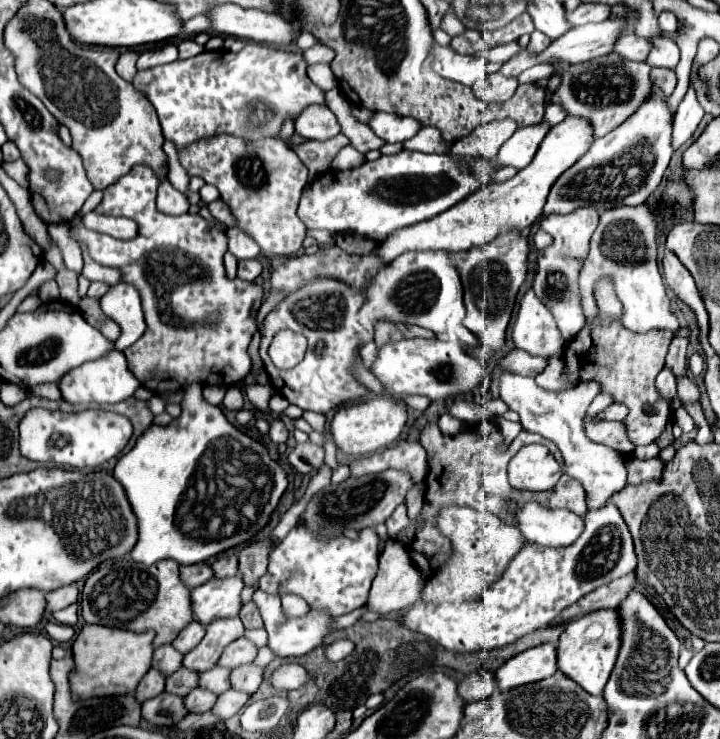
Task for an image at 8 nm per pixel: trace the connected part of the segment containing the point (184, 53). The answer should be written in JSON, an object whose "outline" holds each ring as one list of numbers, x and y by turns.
{"outline":[[186,39,178,45,180,49,180,59,188,59,188,57,194,57,194,55,200,55,204,51,202,45,198,45,194,39]]}

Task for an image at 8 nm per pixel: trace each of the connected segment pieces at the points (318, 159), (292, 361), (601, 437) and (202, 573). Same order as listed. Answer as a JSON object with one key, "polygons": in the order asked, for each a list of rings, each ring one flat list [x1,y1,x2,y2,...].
{"polygons":[[[336,135,332,139,326,141,306,141,302,145,296,145,294,151,300,157,300,161,306,165,308,169,308,181,312,183,314,179,318,179,318,175,326,173,330,169,332,159,336,157,336,153,346,147,350,141,346,139,346,135]],[[280,331,270,345,270,359,278,369,292,369,304,359,304,353,306,337,292,331]],[[584,419,586,425,586,435,592,441,604,443,608,447,614,447,616,451,622,451,630,455,634,451,634,445,626,439,626,433,622,431,622,423,616,421,602,421,602,423,590,423,590,419]],[[198,563,198,565,180,565,182,579,188,587,198,587,206,581,212,579,212,567,208,563]]]}

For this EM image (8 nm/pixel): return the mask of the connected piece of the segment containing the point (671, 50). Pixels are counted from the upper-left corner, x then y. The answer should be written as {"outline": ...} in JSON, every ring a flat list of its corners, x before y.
{"outline":[[656,35,650,41,652,41,652,49,650,49,646,63,650,67,674,69,678,59,680,59,680,51,678,51,678,45,674,43,674,39,668,39,664,35]]}

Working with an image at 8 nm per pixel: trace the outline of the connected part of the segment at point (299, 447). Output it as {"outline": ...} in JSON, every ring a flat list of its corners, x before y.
{"outline":[[312,441,296,443,296,447,288,453,288,461,300,473,316,473,324,463,324,449]]}

